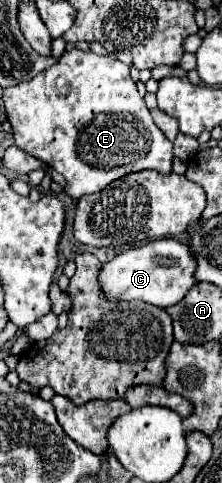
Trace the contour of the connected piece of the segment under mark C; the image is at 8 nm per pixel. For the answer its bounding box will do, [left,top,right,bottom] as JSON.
[102,238,198,308]

